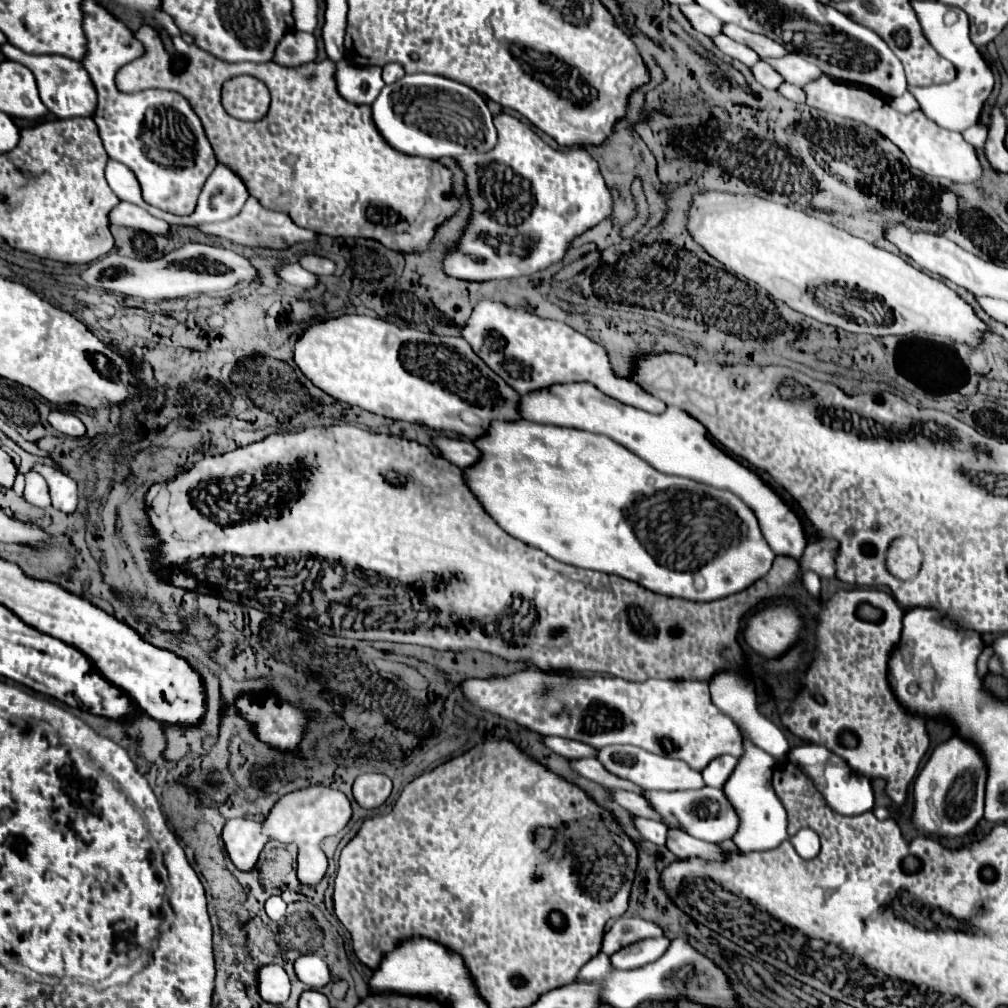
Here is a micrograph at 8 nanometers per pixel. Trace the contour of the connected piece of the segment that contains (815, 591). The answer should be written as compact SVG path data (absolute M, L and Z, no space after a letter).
M805 572L805 574L803 574L803 586L805 586L805 590L809 592L809 596L811 596L811 598L819 600L821 580L819 580L819 576L817 576L817 574L813 574L813 572Z

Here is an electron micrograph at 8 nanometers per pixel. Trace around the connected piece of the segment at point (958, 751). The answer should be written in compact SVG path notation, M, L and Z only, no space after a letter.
M953 736L939 744L919 776L913 788L913 826L915 830L935 838L963 838L975 832L983 818L983 794L985 794L987 768L983 756L969 742Z

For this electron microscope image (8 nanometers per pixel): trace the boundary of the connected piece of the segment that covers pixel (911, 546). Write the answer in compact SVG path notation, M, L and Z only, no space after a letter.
M897 538L887 550L887 570L899 580L911 580L921 570L923 554L913 538Z

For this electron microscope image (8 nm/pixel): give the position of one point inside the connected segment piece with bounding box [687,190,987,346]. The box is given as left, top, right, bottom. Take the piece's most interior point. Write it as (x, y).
(793, 253)

